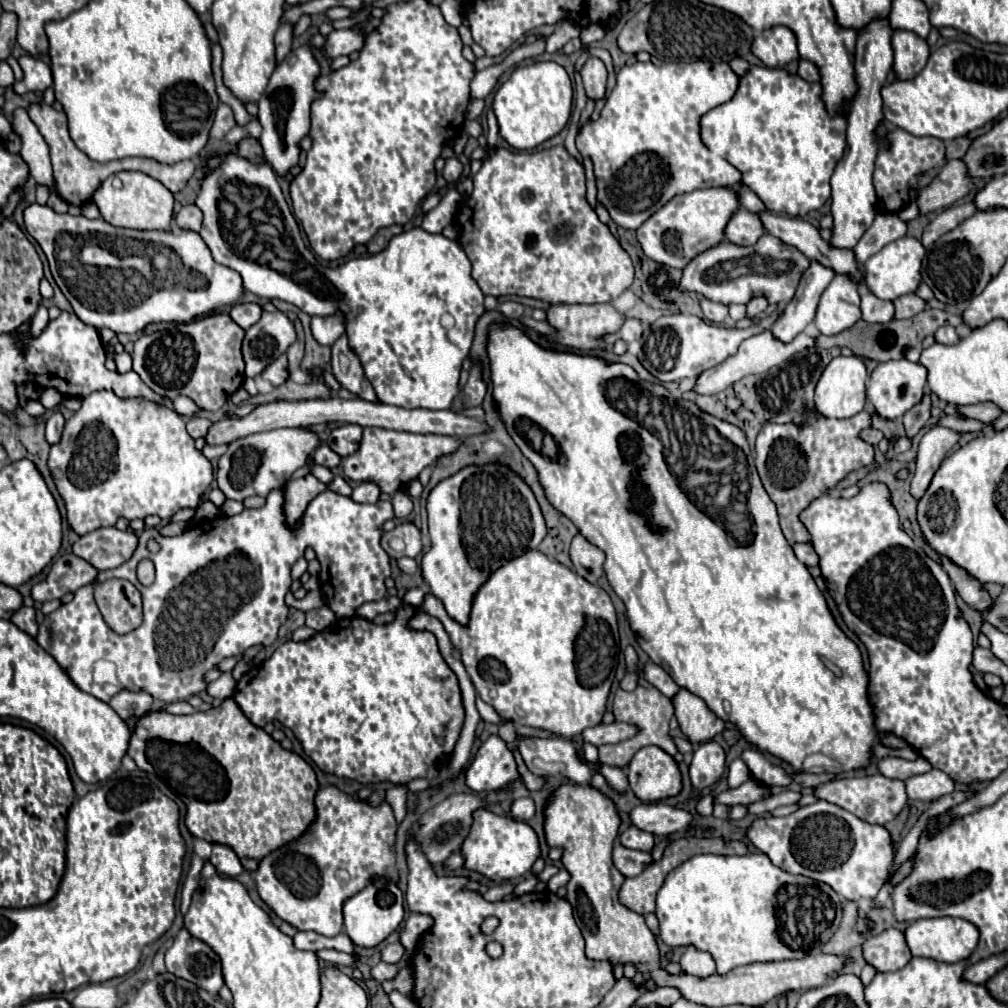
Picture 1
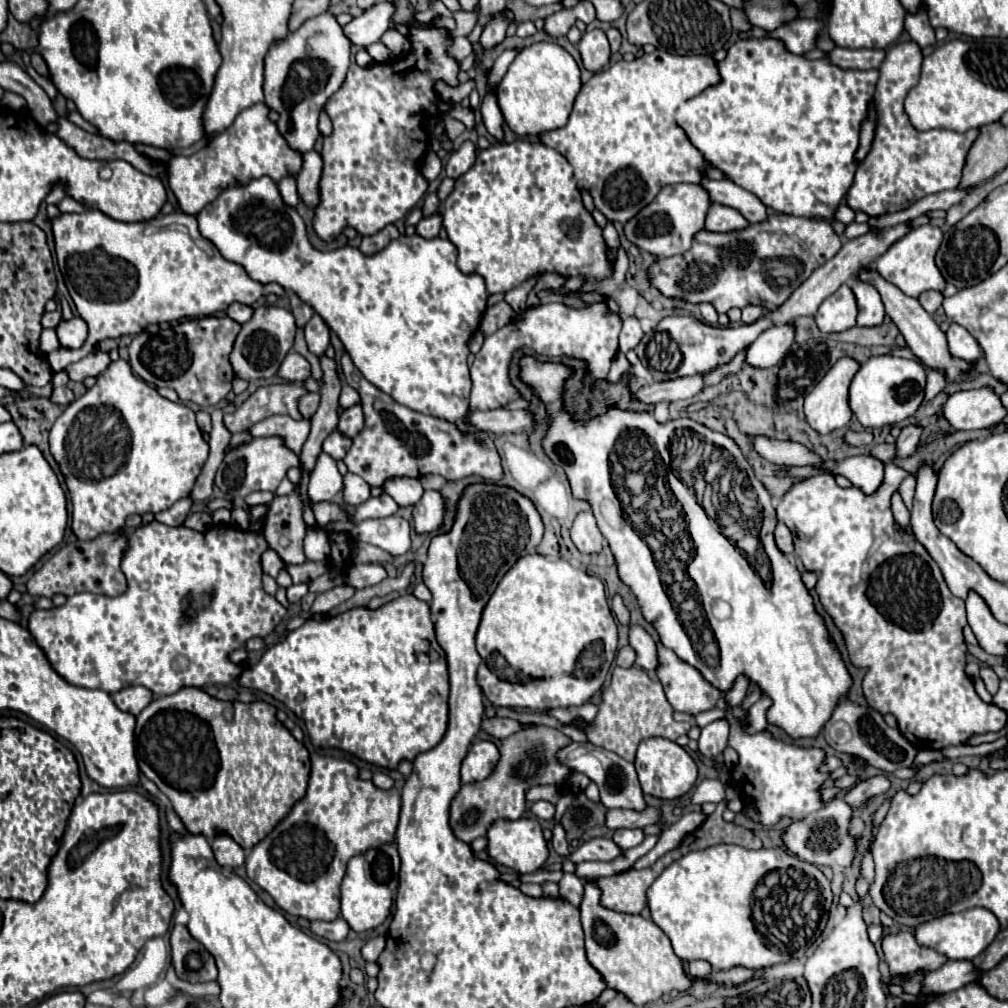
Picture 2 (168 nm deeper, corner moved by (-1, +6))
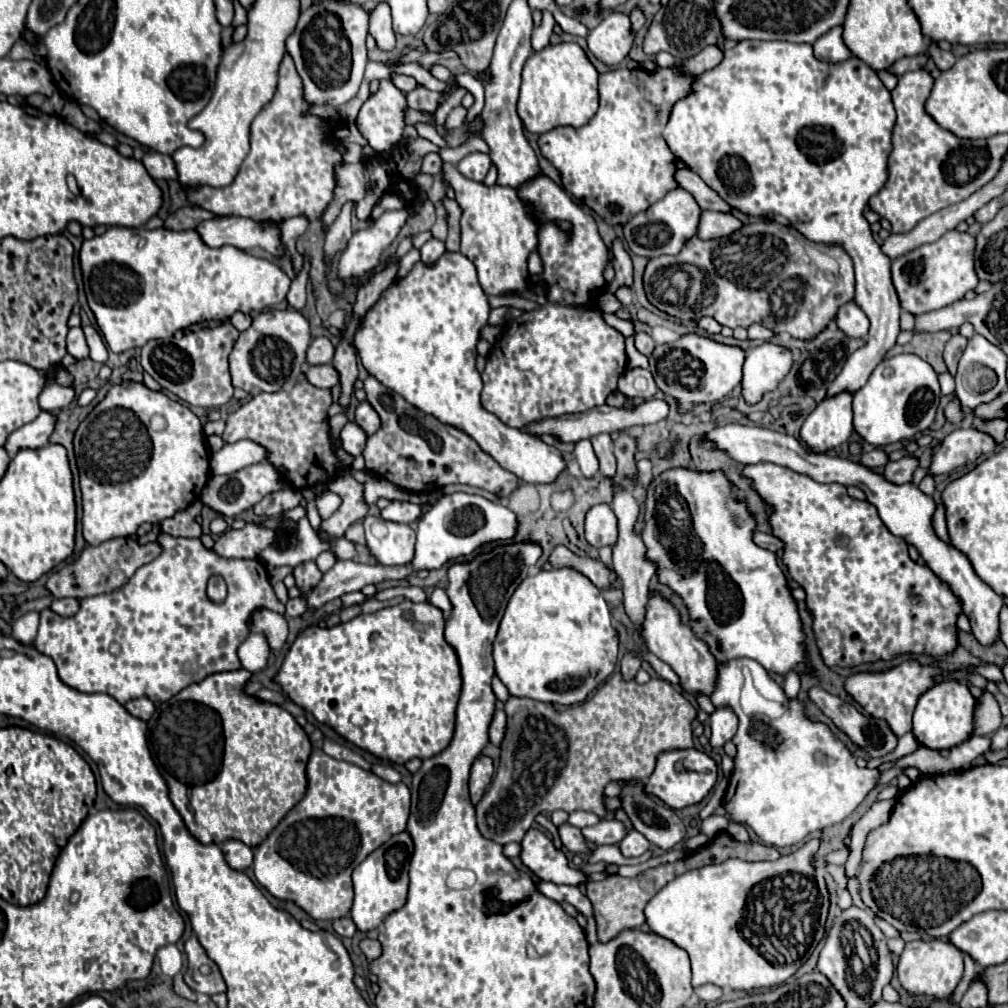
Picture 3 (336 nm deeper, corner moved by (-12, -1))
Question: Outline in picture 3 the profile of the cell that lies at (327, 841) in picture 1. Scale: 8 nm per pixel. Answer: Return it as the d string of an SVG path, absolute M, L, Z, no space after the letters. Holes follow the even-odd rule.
M312 750L310 754L310 760L308 760L308 768L306 768L306 776L308 776L308 788L306 788L306 794L304 798L280 820L280 824L266 836L266 840L262 840L256 850L254 850L254 876L256 880L276 898L282 898L282 900L292 900L296 902L300 908L304 908L314 920L336 920L336 918L342 918L350 912L352 908L352 870L370 854L374 852L380 844L384 844L392 834L398 834L402 830L406 830L406 822L408 822L408 812L410 812L410 790L404 782L398 782L398 784L390 784L382 778L378 778L376 774L372 774L370 770L362 770L350 762L344 762L344 760L334 760L330 758L328 754L324 754L322 750Z

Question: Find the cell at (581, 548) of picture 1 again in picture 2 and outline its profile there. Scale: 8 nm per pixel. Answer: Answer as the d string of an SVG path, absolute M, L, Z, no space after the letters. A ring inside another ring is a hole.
M591 511L579 513L575 517L575 523L571 527L571 541L585 555L601 553L605 539L603 539L603 535L601 535L601 531L599 531L599 527L597 527L595 517L593 517Z

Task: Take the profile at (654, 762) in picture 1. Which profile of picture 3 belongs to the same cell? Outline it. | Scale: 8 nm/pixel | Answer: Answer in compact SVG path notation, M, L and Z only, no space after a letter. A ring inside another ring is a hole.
M696 748L672 750L672 752L660 754L656 770L652 772L650 780L646 782L646 792L664 800L670 808L686 808L690 804L702 802L714 788L716 778L718 778L718 766L708 754L704 754Z

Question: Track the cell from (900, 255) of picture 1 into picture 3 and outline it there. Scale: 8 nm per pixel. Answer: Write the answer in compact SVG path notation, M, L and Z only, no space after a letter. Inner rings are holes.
M950 230L940 240L922 244L892 260L892 280L898 292L900 304L910 314L924 314L932 310L946 308L964 298L968 290L978 286L978 276L972 260L972 252L976 250L976 238L968 232Z

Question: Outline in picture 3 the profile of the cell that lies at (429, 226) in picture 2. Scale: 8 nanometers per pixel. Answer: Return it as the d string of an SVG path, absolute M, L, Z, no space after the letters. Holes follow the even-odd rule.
M428 240L422 248L420 248L420 260L426 264L426 266L432 266L432 264L436 264L436 260L442 256L446 252L446 248L444 248L444 242L440 242L440 240Z

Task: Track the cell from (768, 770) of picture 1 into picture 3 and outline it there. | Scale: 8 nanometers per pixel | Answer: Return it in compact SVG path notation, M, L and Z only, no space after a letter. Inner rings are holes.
M736 658L718 664L716 688L710 698L716 708L730 706L738 716L738 732L732 738L738 752L734 756L734 770L722 806L726 808L730 822L752 828L760 842L766 846L794 846L802 842L810 832L824 830L836 822L842 822L876 788L882 776L878 768L860 768L856 764L856 756L842 740L836 738L830 726L812 720L806 714L806 704L796 698L790 700L784 690L770 678L770 674L750 658Z

